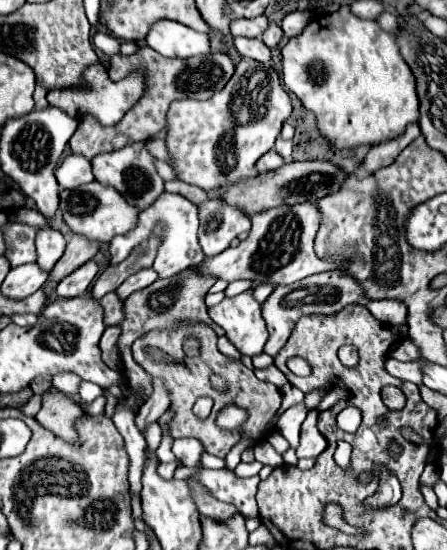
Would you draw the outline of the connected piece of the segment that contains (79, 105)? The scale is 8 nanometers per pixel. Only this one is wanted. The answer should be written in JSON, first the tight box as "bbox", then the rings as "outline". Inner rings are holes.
{"bbox":[47,65,145,125],"outline":[[[93,65],[91,69],[85,71],[85,77],[87,77],[85,79],[87,85],[91,85],[91,87],[51,91],[51,93],[47,93],[49,105],[55,105],[55,107],[71,113],[71,117],[75,117],[75,119],[81,119],[87,113],[91,113],[91,117],[95,117],[101,125],[115,125],[117,121],[121,121],[121,117],[127,113],[127,109],[133,107],[133,103],[143,95],[143,89],[145,89],[141,73],[131,73],[127,79],[123,79],[119,83],[113,83],[107,77],[103,65]]]}

